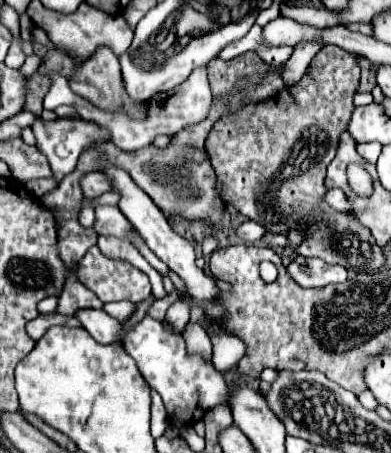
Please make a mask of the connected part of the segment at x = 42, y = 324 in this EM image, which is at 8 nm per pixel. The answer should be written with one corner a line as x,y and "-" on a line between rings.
49,313
49,315
39,315
37,319
29,321
27,333
37,341
41,339
49,327
53,325
67,325
67,327
81,327
77,317
67,317
67,315
59,315
59,313

